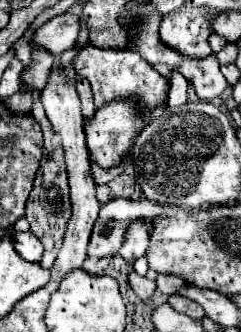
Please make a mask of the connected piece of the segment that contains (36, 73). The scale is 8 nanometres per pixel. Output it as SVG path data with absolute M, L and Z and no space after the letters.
M33 49L33 61L29 65L27 71L23 71L21 79L23 83L27 83L27 89L37 89L41 91L45 81L47 81L47 69L51 69L55 57L51 57L51 53L39 53L39 49Z

